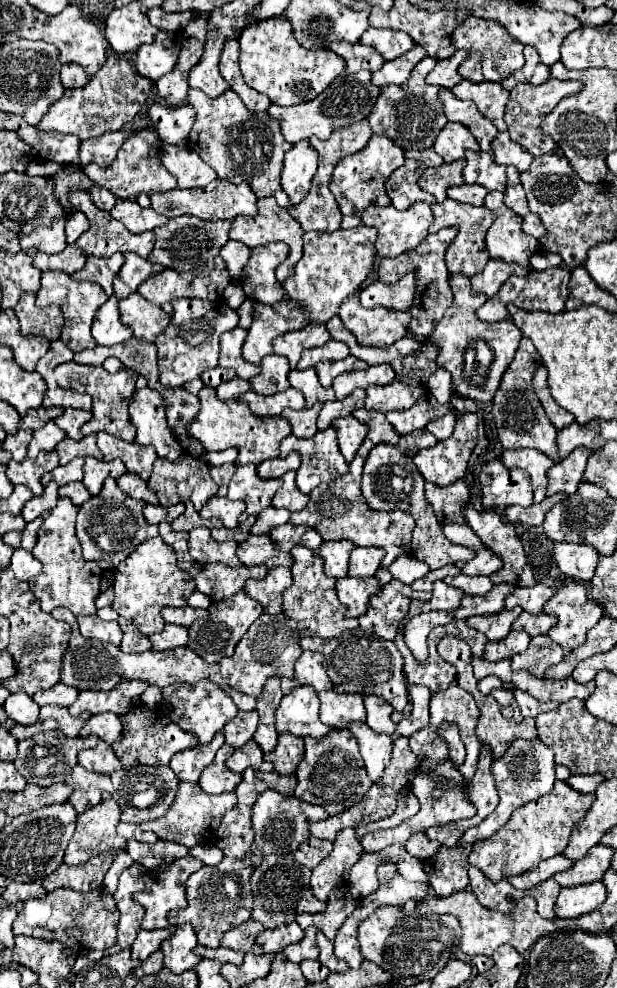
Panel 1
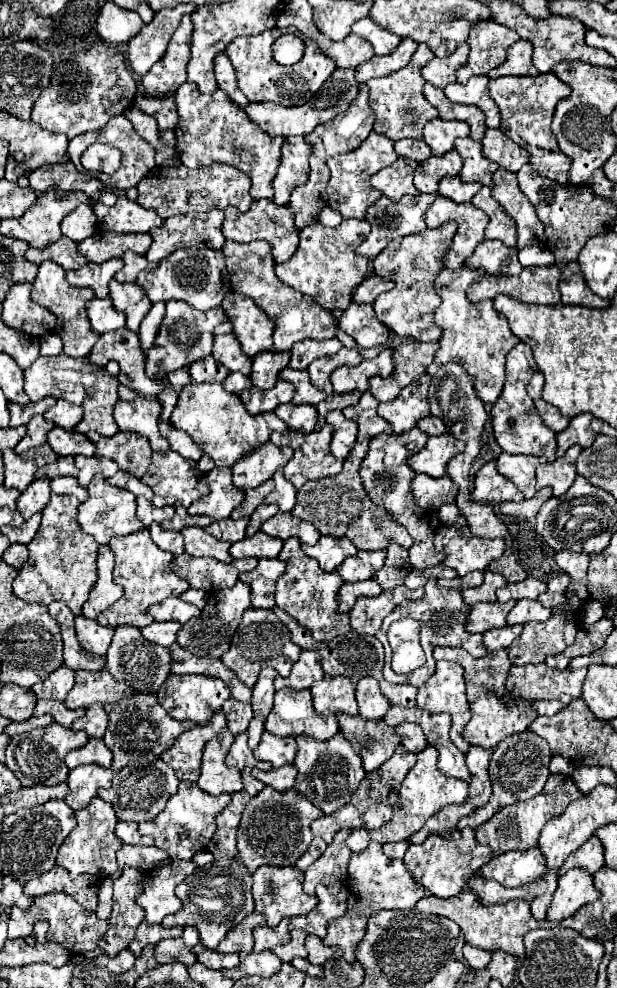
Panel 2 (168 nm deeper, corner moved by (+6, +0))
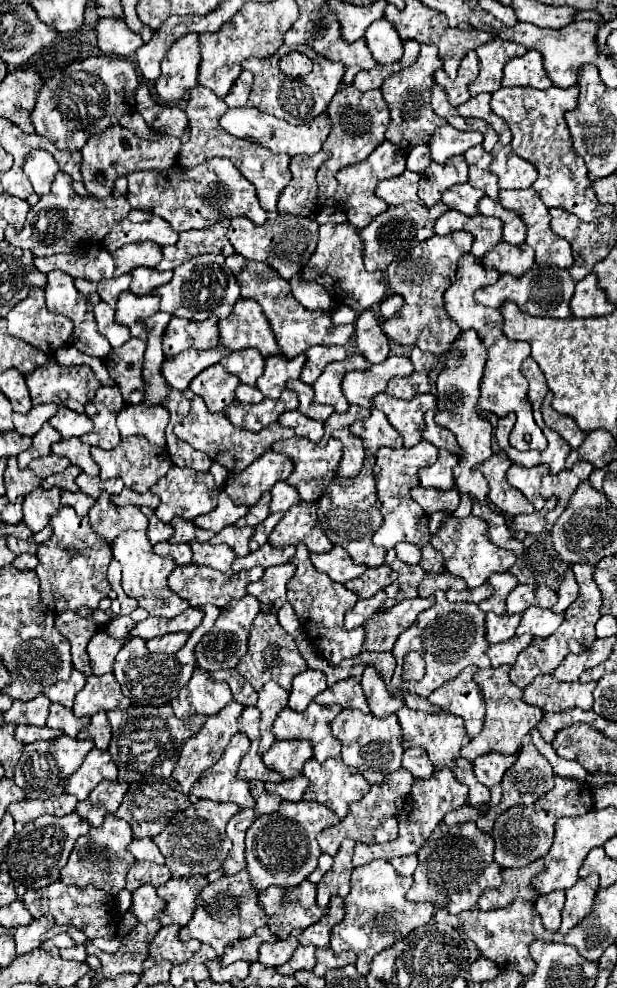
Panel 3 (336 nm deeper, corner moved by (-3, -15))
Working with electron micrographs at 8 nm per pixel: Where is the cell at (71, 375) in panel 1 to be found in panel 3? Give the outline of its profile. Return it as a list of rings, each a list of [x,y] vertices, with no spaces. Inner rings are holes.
[[[117,385],[101,387],[101,391],[97,391],[93,401],[85,405],[85,413],[95,427],[89,435],[83,437],[83,441],[101,449],[117,447],[121,443],[121,437],[119,437],[115,419],[117,419],[117,413],[123,409],[123,405],[125,401]]]

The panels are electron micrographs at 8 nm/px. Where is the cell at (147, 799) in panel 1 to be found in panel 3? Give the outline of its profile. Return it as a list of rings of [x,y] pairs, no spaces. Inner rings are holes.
[[[149,777],[147,781],[139,781],[139,783],[129,785],[129,791],[125,793],[125,799],[119,805],[119,809],[115,811],[115,815],[131,825],[133,835],[137,839],[143,839],[143,837],[159,835],[169,825],[173,815],[177,811],[183,811],[189,805],[191,805],[189,797],[181,793],[181,787],[179,787],[179,783],[175,779],[171,779],[171,777],[169,779],[153,779],[153,777]]]

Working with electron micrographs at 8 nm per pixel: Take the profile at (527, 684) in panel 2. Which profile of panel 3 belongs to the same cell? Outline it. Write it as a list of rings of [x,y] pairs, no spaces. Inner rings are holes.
[[[537,675],[525,689],[523,701],[543,711],[565,711],[573,707],[593,707],[595,683],[565,683],[553,679],[553,675]]]

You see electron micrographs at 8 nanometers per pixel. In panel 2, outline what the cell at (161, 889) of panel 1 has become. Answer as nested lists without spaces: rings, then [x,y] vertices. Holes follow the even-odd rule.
[[[174,860],[146,874],[144,892],[138,896],[136,904],[146,910],[148,924],[160,924],[164,916],[176,914],[182,908],[182,902],[174,894],[174,888],[186,878],[186,874],[192,874],[194,868],[196,864],[192,860]]]

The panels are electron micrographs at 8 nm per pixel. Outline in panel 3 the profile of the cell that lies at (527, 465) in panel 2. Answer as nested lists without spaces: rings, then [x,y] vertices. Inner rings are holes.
[[[511,465],[511,469],[507,471],[507,481],[511,487],[519,489],[535,507],[535,511],[541,511],[545,505],[545,499],[539,495],[539,487],[541,487],[541,475],[549,473],[549,467],[545,465],[537,465],[537,467],[517,467]]]

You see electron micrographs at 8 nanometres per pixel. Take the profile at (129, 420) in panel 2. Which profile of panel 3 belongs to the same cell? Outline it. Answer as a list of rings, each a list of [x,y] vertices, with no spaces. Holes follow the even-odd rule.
[[[143,403],[125,405],[117,415],[117,427],[123,439],[131,435],[141,435],[157,447],[165,447],[167,421],[169,411],[165,411],[165,407],[145,407]]]

